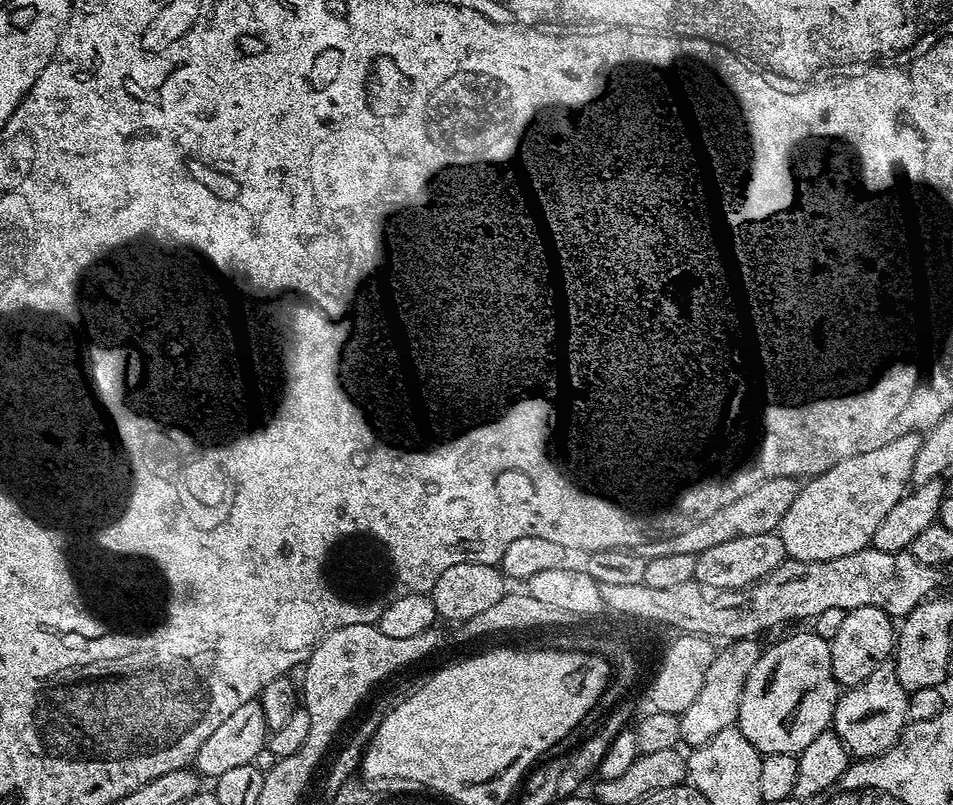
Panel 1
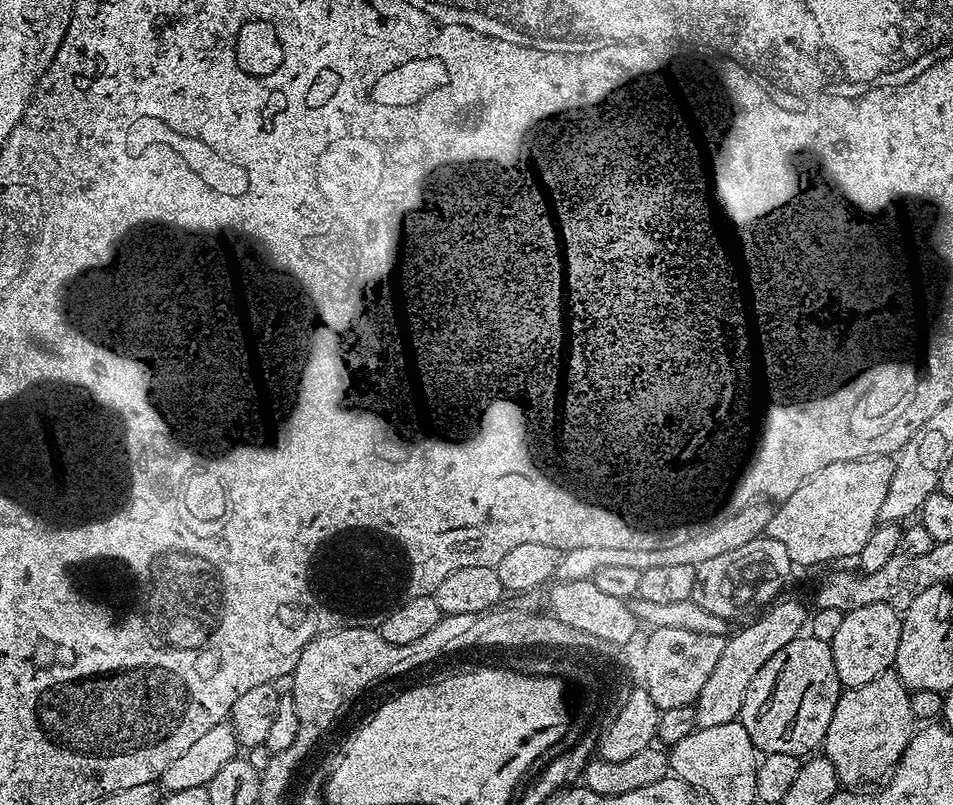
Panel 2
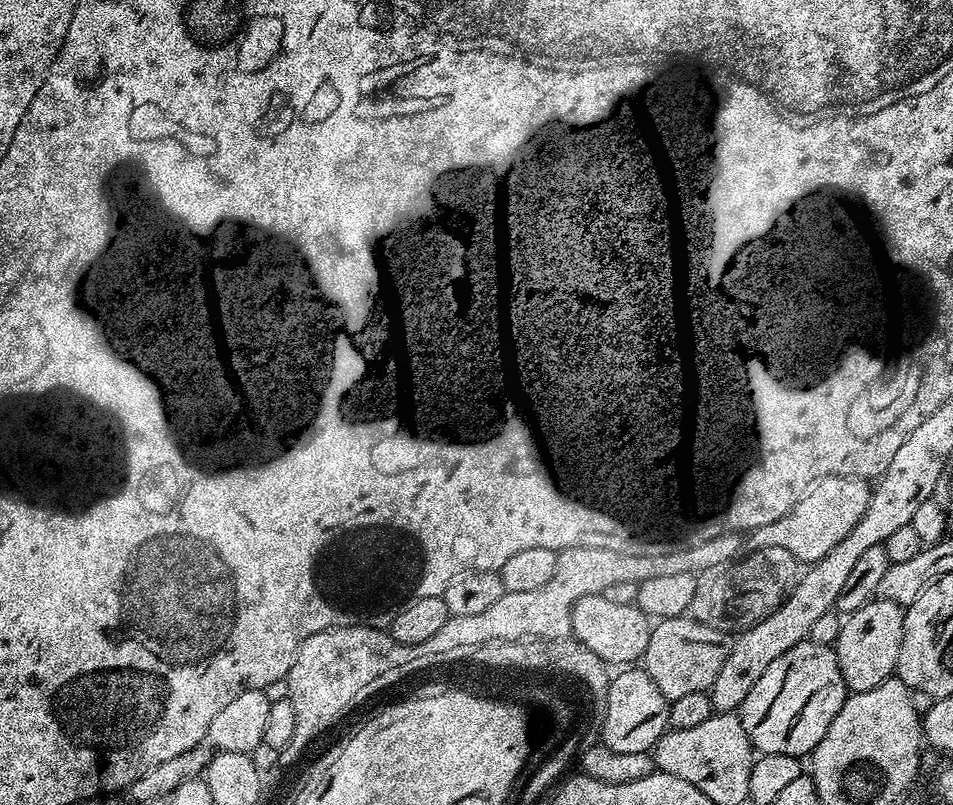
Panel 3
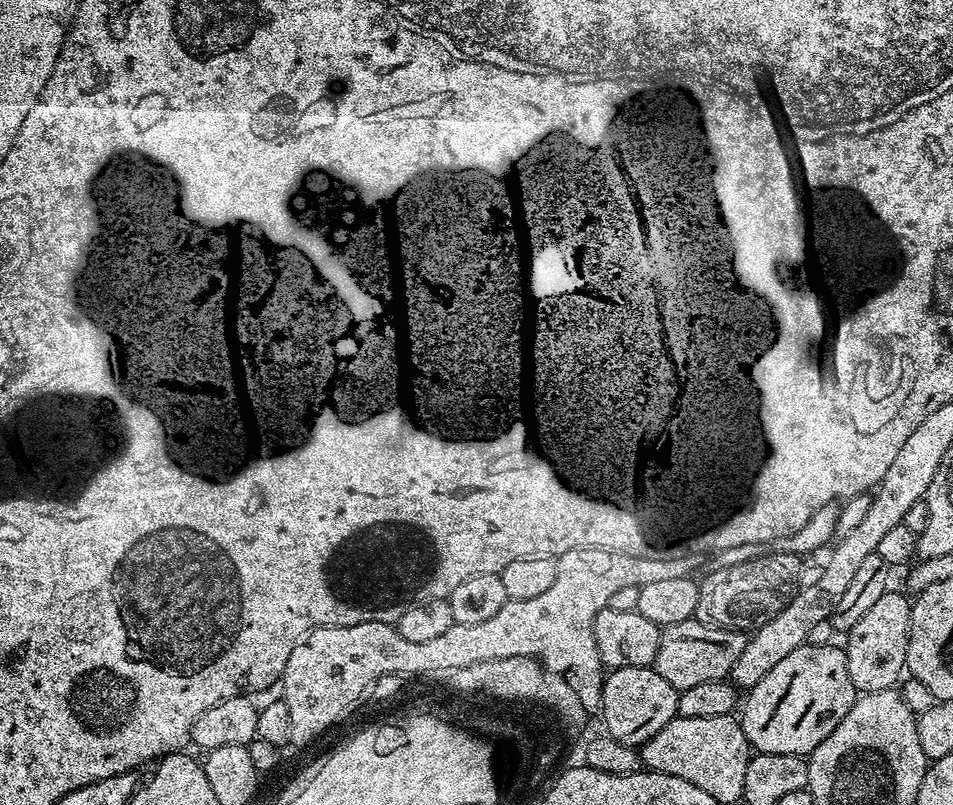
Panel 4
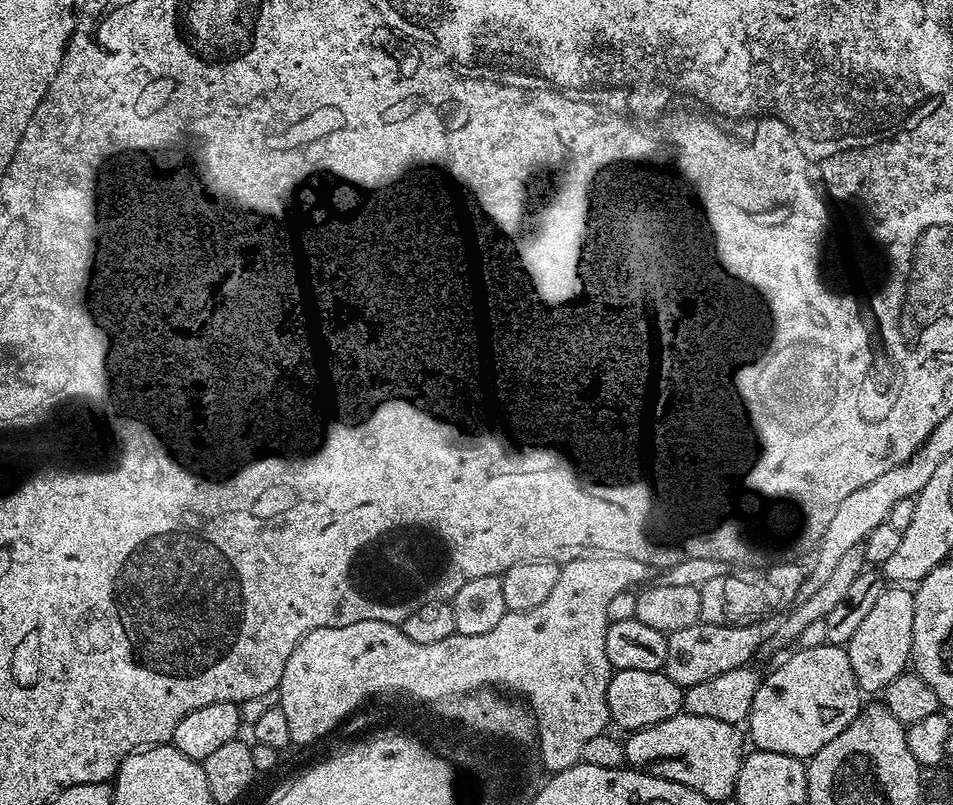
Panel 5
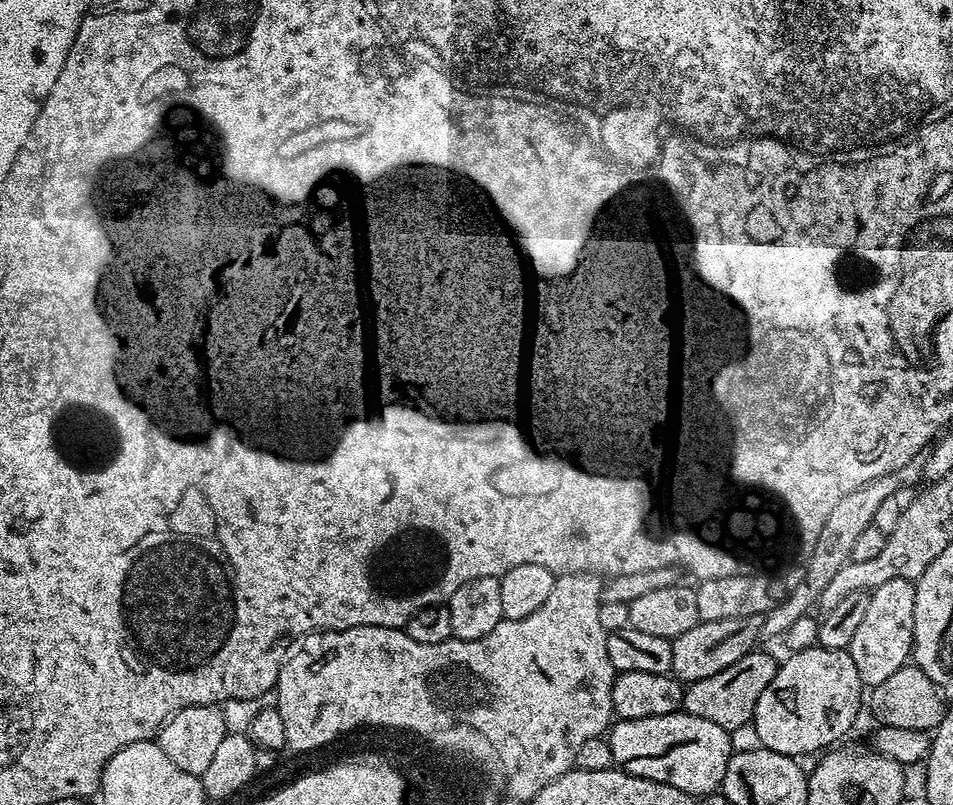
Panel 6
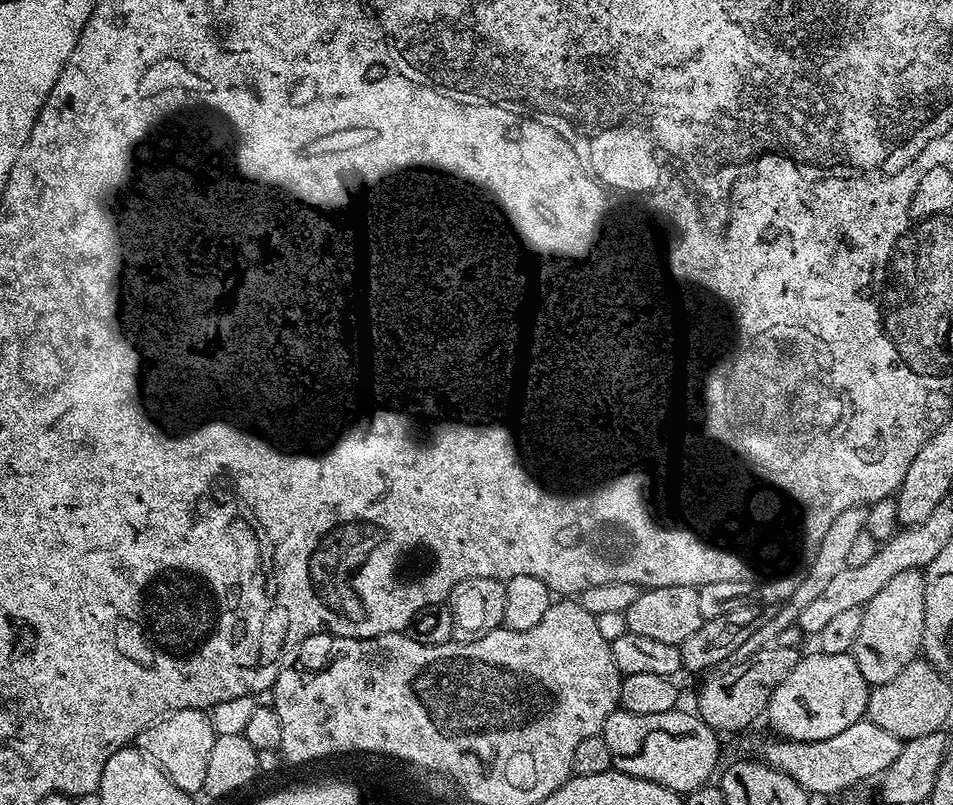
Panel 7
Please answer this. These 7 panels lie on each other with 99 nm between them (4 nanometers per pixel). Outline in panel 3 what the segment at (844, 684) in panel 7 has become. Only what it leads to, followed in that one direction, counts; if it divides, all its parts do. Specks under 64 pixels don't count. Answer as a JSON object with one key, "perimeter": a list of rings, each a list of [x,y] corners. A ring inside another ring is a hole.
{"perimeter":[[[807,639],[770,662],[766,674],[754,682],[754,690],[746,694],[738,715],[757,753],[804,758],[821,742],[849,695],[835,651]]]}

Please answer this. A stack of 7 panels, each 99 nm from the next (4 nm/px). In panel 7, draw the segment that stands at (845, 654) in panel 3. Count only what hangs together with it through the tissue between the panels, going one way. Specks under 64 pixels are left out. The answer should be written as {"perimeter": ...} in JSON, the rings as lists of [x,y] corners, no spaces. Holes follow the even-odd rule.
{"perimeter":[[[915,568],[902,570],[902,574],[890,578],[890,582],[886,582],[886,586],[882,586],[882,590],[878,590],[878,594],[874,594],[874,598],[864,605],[862,626],[858,626],[858,638],[850,655],[858,662],[858,670],[862,670],[862,678],[866,678],[868,685],[890,682],[890,678],[895,678],[905,666],[910,666],[910,662],[921,655],[925,614],[924,574]]]}

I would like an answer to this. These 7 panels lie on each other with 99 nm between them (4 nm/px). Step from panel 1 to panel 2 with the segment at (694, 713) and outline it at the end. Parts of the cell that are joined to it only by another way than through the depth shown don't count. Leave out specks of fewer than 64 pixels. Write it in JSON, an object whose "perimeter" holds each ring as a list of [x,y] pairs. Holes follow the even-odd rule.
{"perimeter":[[[784,600],[773,603],[763,613],[761,620],[740,628],[736,633],[724,641],[724,649],[715,664],[714,670],[702,686],[702,694],[698,694],[696,703],[696,727],[722,726],[725,722],[734,722],[740,719],[742,702],[746,702],[746,690],[750,690],[750,682],[754,682],[754,674],[786,646],[786,642],[794,642],[796,637],[805,631],[806,621],[809,619],[809,609],[804,609],[796,600]],[[781,603],[781,604],[780,604]],[[733,635],[733,636],[732,636]],[[732,636],[732,637],[731,637]]]}

